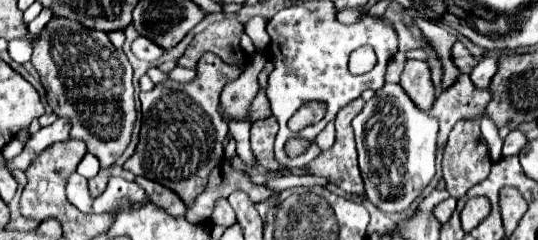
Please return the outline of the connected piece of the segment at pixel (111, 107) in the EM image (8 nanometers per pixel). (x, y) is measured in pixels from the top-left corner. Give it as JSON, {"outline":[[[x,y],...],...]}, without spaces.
{"outline":[[[52,17],[42,29],[40,37],[32,41],[32,65],[40,73],[40,81],[46,89],[46,101],[58,117],[68,117],[72,121],[70,137],[82,139],[88,151],[98,157],[100,167],[110,167],[124,153],[130,143],[130,135],[136,121],[134,107],[134,87],[132,87],[132,65],[122,49],[116,49],[104,31],[86,29],[78,21]]]}

